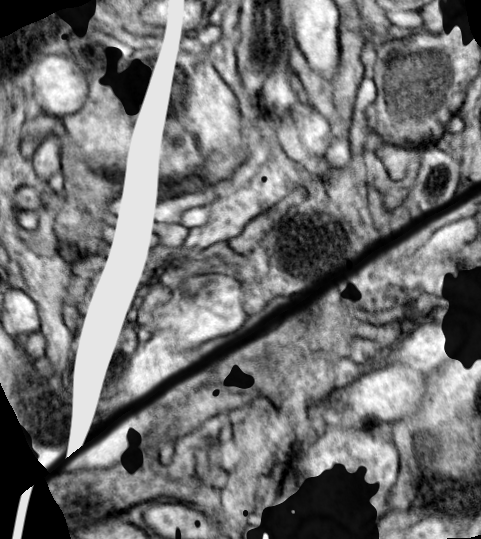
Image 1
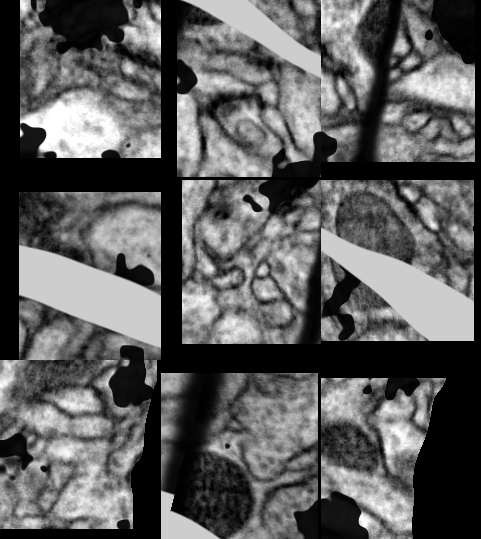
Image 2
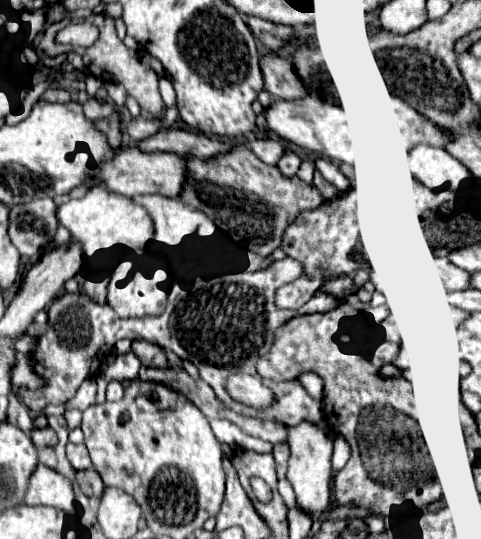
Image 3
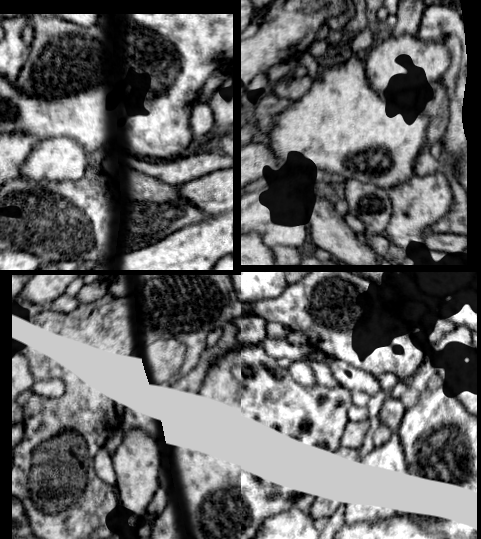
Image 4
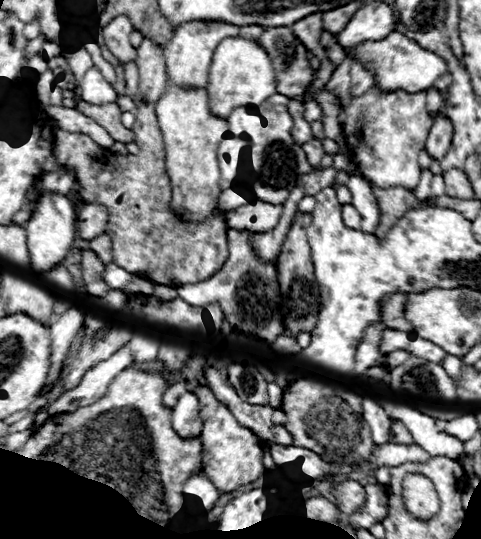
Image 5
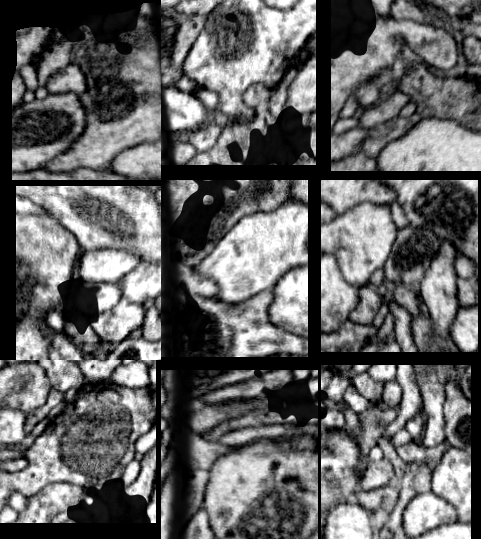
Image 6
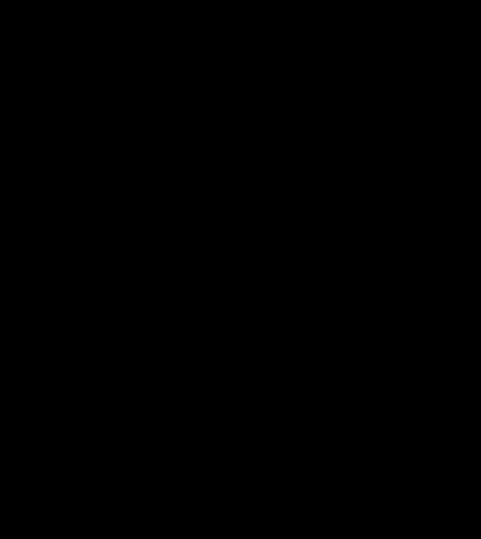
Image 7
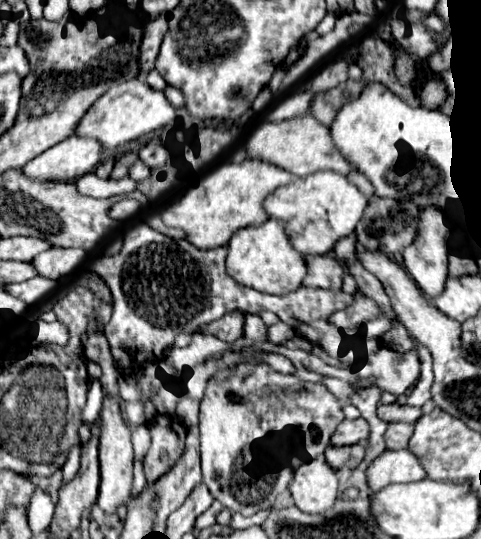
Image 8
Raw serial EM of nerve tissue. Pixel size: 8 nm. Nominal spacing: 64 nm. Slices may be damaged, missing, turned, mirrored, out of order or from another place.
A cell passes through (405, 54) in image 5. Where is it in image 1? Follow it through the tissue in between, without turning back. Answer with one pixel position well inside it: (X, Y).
(46, 278)

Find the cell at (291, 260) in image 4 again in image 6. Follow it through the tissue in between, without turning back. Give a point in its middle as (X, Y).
(370, 300)

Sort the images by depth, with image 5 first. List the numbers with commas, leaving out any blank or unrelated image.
5, 1, 6, 8, 2, 3, 4

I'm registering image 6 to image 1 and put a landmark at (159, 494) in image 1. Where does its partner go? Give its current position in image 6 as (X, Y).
(437, 79)

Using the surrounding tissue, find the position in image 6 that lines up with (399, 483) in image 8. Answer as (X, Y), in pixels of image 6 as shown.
(427, 526)

